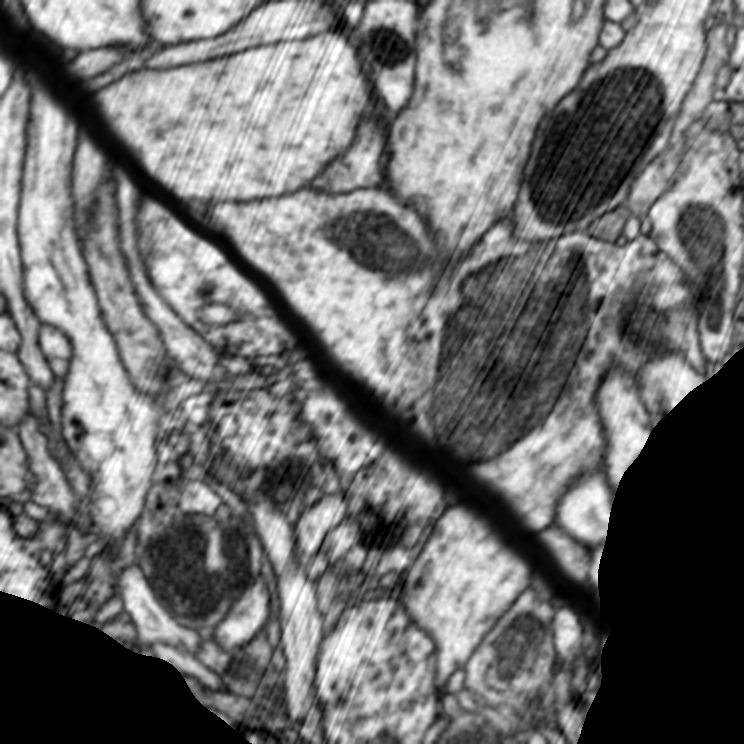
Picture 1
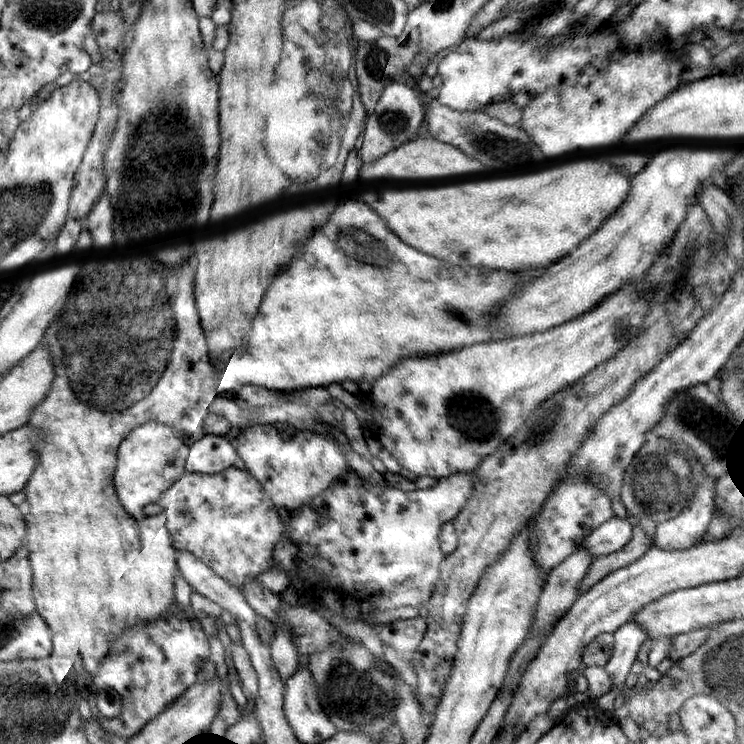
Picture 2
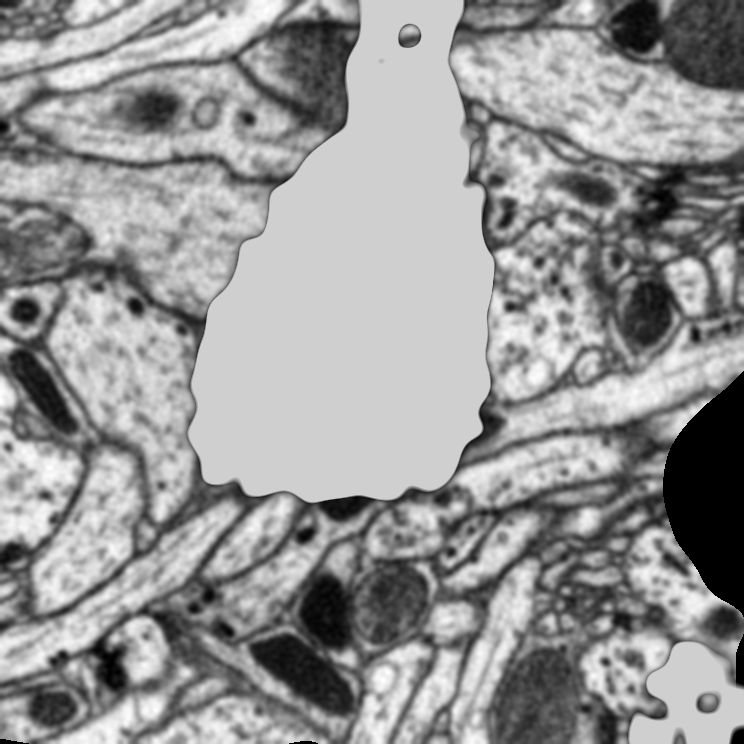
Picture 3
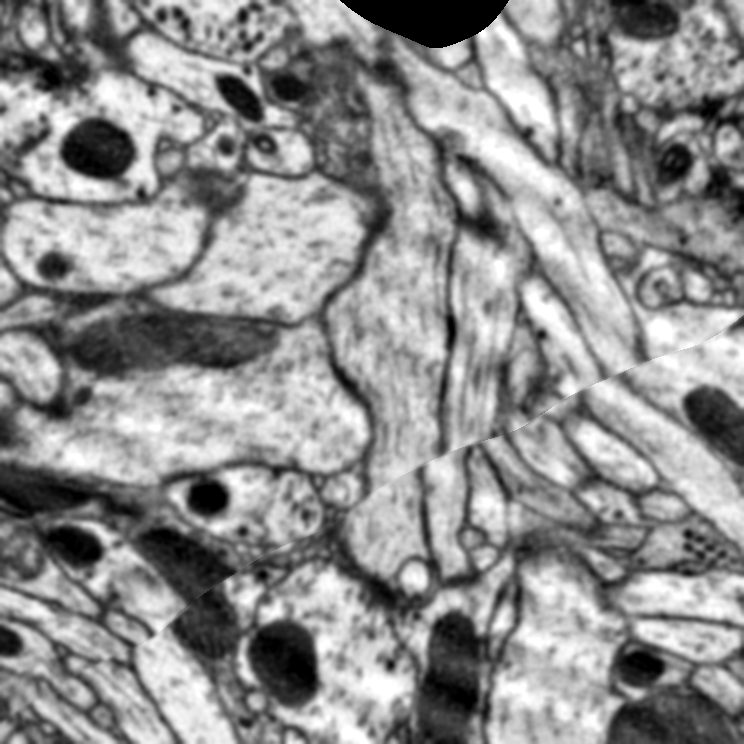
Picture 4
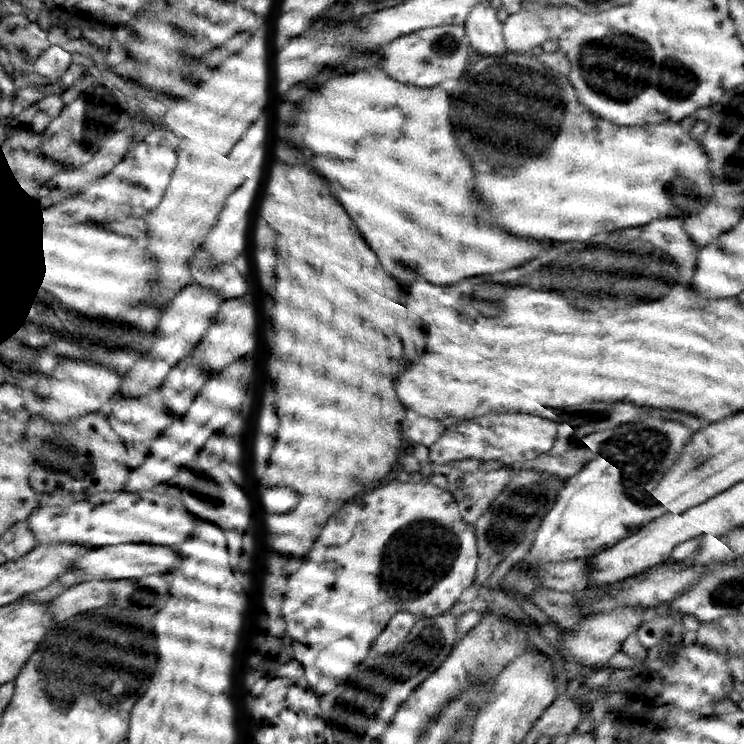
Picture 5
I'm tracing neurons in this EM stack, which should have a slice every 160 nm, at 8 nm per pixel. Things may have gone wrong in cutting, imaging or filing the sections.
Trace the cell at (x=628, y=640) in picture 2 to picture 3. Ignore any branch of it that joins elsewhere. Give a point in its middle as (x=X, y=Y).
(x=602, y=580)

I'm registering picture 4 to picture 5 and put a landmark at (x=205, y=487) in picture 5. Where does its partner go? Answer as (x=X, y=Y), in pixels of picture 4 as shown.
(x=552, y=559)

